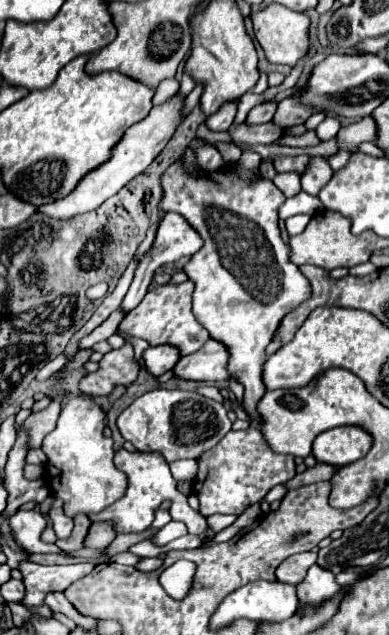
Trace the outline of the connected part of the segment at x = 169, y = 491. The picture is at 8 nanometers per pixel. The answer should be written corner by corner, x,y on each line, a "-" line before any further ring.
119,449
115,453
115,465
117,465
117,469
127,473
127,479
129,479
127,493
125,493
125,497
121,497
119,501
115,501
107,509
103,509
101,513
89,515
91,521
113,521
113,525
117,527
117,533
145,531
153,521
157,507
163,501
172,501
170,515
173,520
184,522
190,534
200,536
207,531
206,519
198,511
193,510
188,504
188,499
183,499
183,495
177,491
177,481
173,479
169,463
165,461
165,457
161,453
139,453
139,451
131,453
127,449

